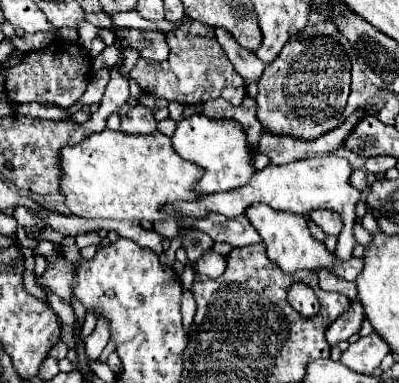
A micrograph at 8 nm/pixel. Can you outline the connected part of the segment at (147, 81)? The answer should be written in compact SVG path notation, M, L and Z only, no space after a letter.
M185 19L179 29L171 31L166 37L171 49L167 61L153 63L138 59L129 73L129 77L135 79L145 93L167 101L177 101L181 105L201 105L217 97L227 99L231 105L239 105L243 101L245 81L239 77L239 73L235 73L233 65L219 47L213 35L213 27Z

